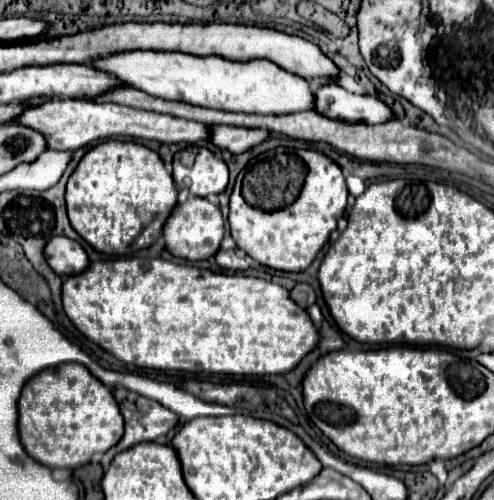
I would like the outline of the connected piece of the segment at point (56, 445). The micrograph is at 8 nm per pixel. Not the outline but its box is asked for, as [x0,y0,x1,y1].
[18,362,124,468]

